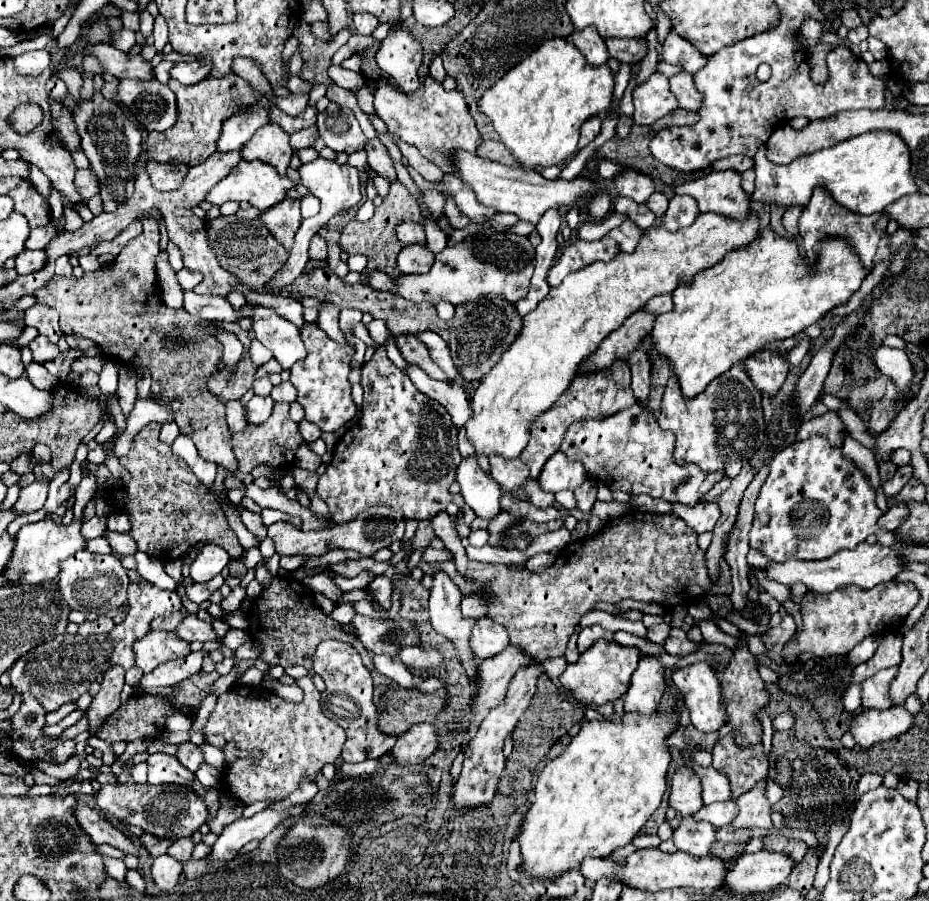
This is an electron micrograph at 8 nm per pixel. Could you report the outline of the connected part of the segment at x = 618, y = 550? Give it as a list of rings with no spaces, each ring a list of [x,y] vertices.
[[[632,510],[610,522],[600,532],[568,544],[558,554],[554,566],[542,574],[532,574],[526,568],[468,560],[454,530],[454,518],[448,512],[439,512],[432,518],[431,526],[436,537],[454,554],[458,574],[478,586],[474,594],[482,596],[486,618],[508,630],[510,644],[530,656],[538,656],[538,660],[546,660],[564,656],[568,638],[580,618],[594,610],[596,602],[618,604],[622,598],[632,598],[638,602],[656,602],[670,610],[700,598],[710,588],[698,534],[682,518]]]

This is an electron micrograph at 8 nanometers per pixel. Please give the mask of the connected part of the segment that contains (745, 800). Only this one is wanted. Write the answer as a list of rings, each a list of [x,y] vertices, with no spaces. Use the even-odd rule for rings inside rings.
[[[760,780],[752,790],[742,794],[738,804],[738,816],[732,820],[734,828],[762,828],[772,830],[772,818],[770,818],[770,804],[764,796],[766,780]]]

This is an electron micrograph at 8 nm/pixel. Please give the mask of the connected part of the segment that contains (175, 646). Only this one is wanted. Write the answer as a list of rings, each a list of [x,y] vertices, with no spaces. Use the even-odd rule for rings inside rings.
[[[150,630],[138,644],[134,644],[134,654],[136,654],[136,666],[142,672],[150,672],[156,666],[188,656],[190,654],[190,644],[174,632],[164,632],[164,630]]]

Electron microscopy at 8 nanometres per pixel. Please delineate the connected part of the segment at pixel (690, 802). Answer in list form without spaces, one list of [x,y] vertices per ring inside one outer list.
[[[682,766],[676,770],[676,774],[670,780],[670,808],[674,808],[682,816],[692,816],[702,808],[702,798],[700,798],[700,780],[698,776]]]

